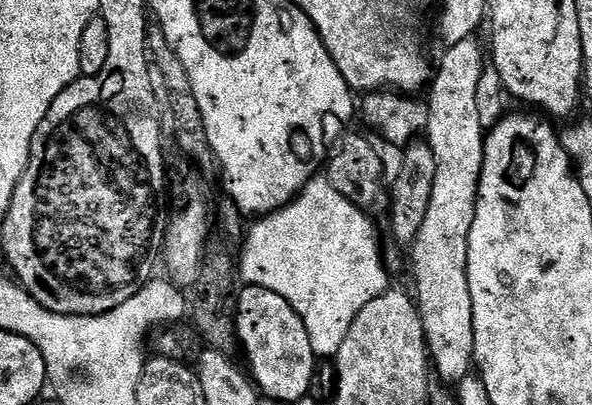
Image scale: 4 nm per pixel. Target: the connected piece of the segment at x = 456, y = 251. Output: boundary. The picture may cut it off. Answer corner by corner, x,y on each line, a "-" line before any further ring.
475,36
469,37
446,47
429,83
431,98
425,102
428,106
425,141
433,152
433,160
437,160
437,173
433,175
429,212
415,242
409,246
411,270
415,273
413,294
423,321
427,353
434,373
436,370
440,374
436,375
447,384
458,384
462,378
468,377
475,361
473,300
469,296
467,261
469,232
473,228
479,199
485,137
477,113
477,84
485,65
485,46
479,40

